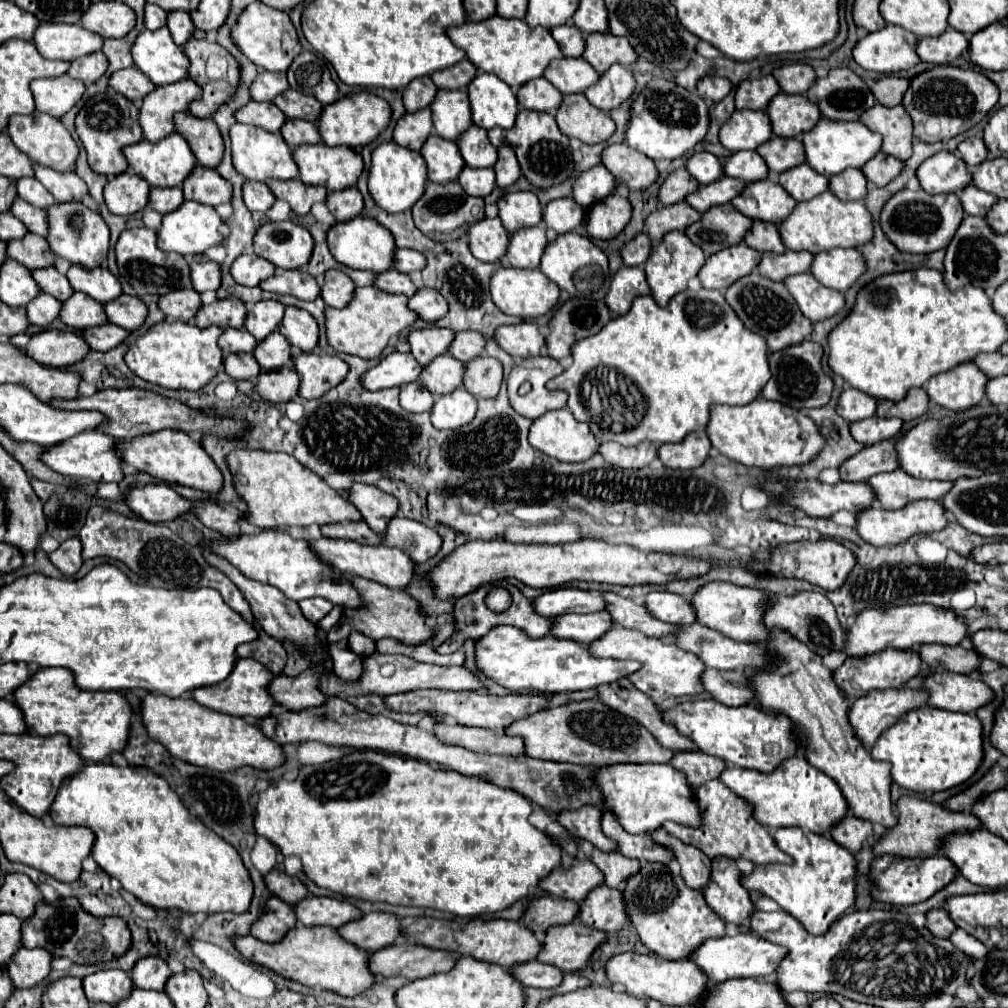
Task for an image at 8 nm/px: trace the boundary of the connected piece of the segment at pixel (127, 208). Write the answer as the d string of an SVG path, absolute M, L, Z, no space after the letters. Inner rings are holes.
M124 171L110 179L104 187L104 201L114 215L132 215L146 207L150 185L132 171Z

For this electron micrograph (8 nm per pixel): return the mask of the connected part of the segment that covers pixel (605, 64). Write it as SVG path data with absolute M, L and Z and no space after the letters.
M610 31L604 33L588 33L586 49L582 55L598 73L604 73L610 65L620 63L630 67L636 61L636 51L624 37L616 37Z

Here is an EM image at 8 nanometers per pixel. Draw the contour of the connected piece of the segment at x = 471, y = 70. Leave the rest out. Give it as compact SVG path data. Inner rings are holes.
M462 59L460 63L456 63L444 71L432 73L430 79L440 89L464 89L464 87L468 87L468 83L474 77L476 77L476 67L468 59Z

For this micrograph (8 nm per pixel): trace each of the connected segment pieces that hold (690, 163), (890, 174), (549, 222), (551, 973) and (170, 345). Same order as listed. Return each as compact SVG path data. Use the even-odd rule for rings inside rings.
M694 153L688 161L686 161L686 171L700 183L700 185L708 185L716 179L720 179L724 173L720 171L720 163L722 159L718 159L712 153Z
M880 151L868 163L864 163L860 171L868 179L870 187L884 187L886 183L890 183L890 179L894 179L902 171L902 167L904 167L902 161L892 159L890 155L884 155Z
M570 197L554 199L542 209L542 223L556 233L566 233L584 223L584 207L572 203Z
M526 963L524 967L516 965L516 979L520 979L520 983L524 983L524 987L540 987L540 989L554 989L562 983L564 973L554 967L554 965L546 965L546 963Z
M162 321L152 325L128 347L124 361L128 369L144 381L156 383L164 389L198 391L216 375L216 369L222 367L224 351L220 351L216 343L220 331L222 329L216 325L200 329L196 325L188 325L182 321Z

